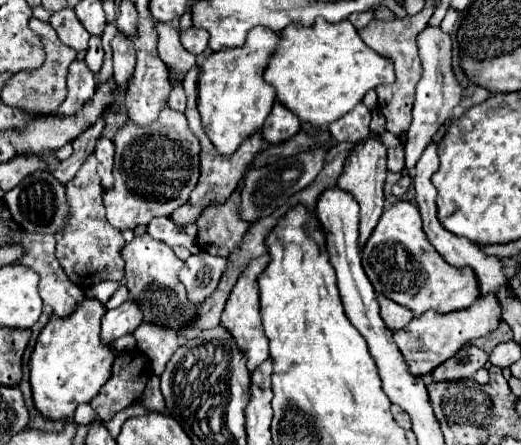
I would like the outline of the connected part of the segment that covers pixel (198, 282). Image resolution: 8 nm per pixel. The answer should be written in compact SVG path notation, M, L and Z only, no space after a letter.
M205 253L191 255L185 261L185 267L179 271L179 279L187 289L189 299L203 303L215 289L229 265L225 257L213 257Z

